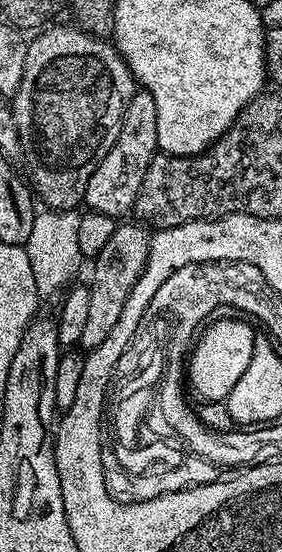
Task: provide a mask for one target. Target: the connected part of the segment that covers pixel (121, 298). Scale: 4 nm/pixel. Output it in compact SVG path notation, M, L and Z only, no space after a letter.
M126 223L115 224L112 239L108 239L100 255L92 261L94 270L90 273L90 281L88 280L90 310L84 326L84 335L80 335L78 340L78 345L86 351L100 347L100 343L108 339L112 327L116 327L120 314L124 312L124 303L128 303L128 295L132 295L132 287L136 287L136 279L140 279L148 263L151 230L142 223L122 224Z

